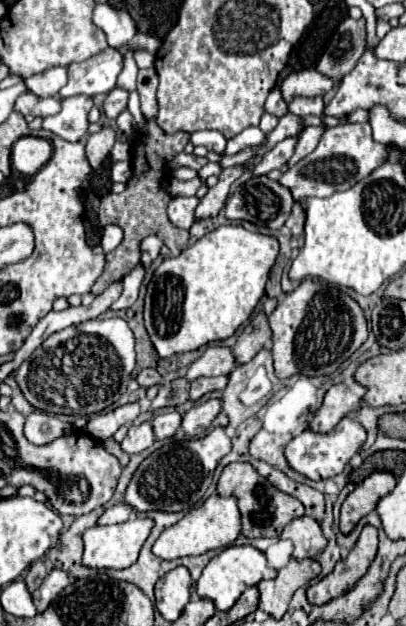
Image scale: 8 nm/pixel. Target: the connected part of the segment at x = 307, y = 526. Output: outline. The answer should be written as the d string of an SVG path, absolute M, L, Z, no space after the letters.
M308 515L290 521L280 537L290 539L294 543L294 559L298 561L314 557L318 551L326 547L326 537L322 535L320 523Z

